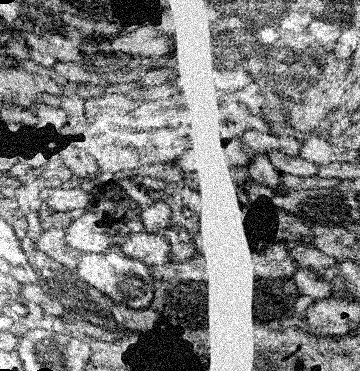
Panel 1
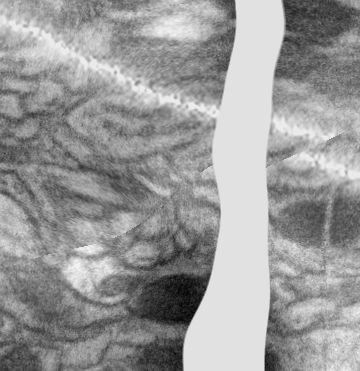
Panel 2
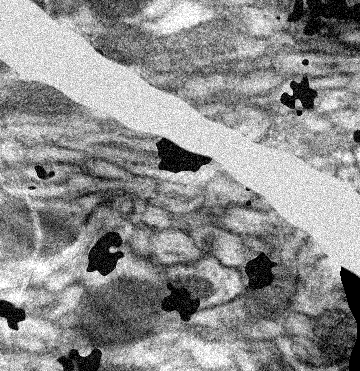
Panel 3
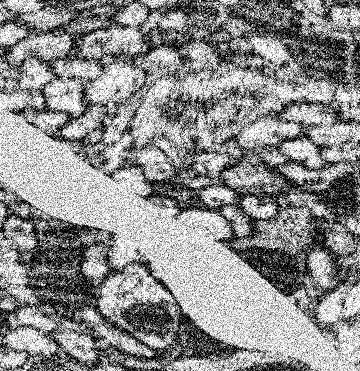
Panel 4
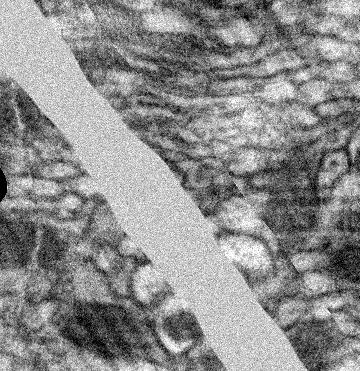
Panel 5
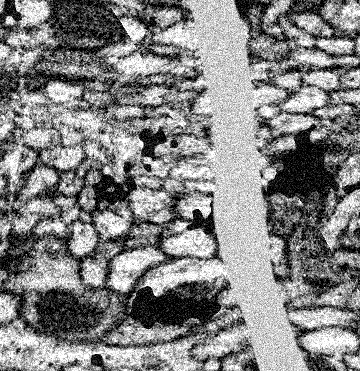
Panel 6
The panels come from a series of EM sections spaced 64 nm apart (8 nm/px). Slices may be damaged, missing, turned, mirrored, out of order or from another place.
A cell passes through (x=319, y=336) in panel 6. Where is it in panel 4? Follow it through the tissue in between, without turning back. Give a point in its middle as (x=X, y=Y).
(x=32, y=341)

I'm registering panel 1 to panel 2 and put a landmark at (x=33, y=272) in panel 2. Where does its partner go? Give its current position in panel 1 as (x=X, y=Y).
(x=58, y=271)

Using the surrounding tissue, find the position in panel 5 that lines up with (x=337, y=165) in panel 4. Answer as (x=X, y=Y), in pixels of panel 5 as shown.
(x=53, y=216)

